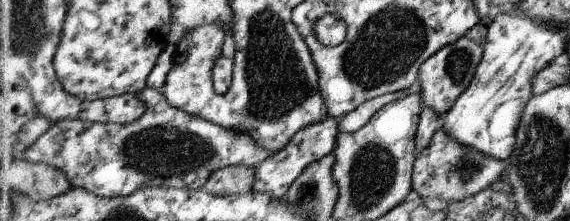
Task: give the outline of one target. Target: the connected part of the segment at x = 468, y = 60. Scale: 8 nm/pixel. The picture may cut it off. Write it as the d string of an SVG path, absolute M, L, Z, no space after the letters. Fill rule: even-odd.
M465 35L463 39L440 49L419 68L419 79L416 84L419 87L420 97L423 98L423 105L431 107L441 116L450 112L459 97L470 87L480 63L482 63L482 47L466 39Z

